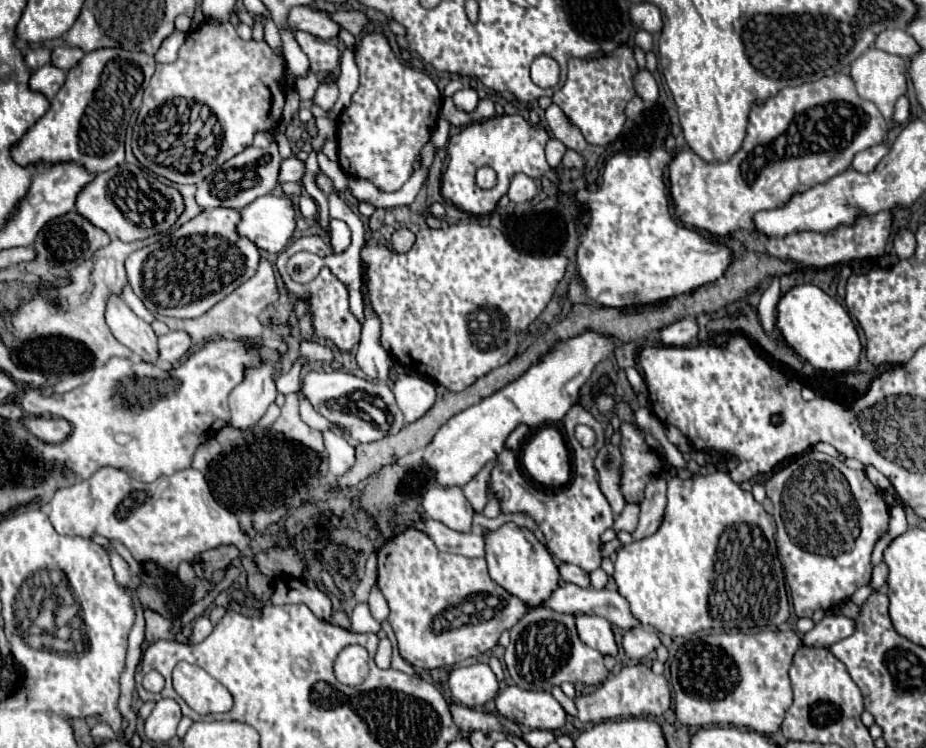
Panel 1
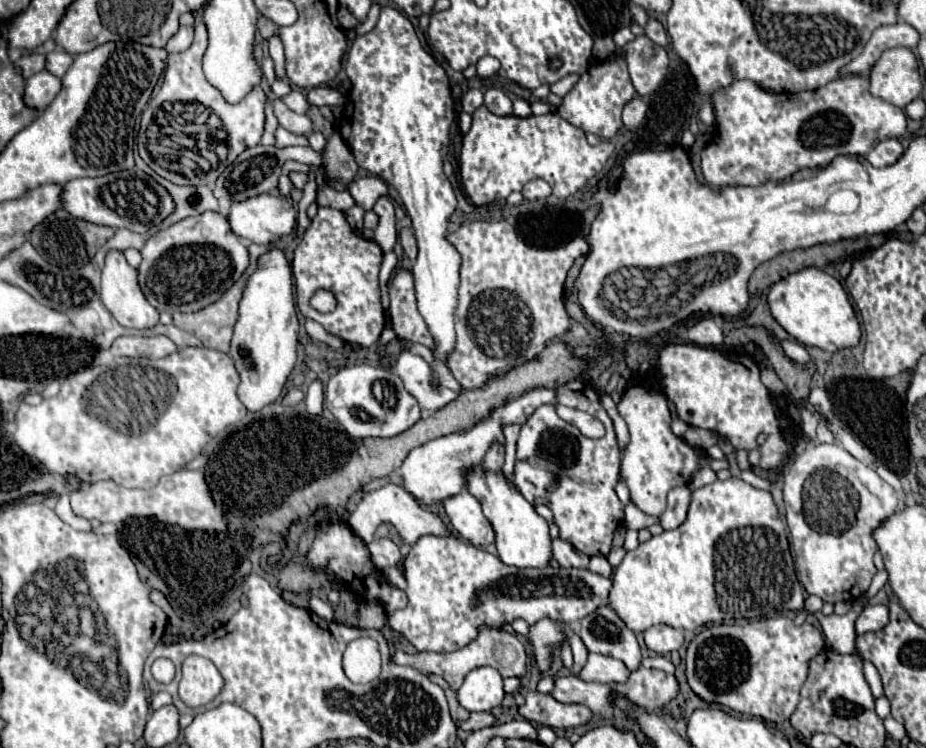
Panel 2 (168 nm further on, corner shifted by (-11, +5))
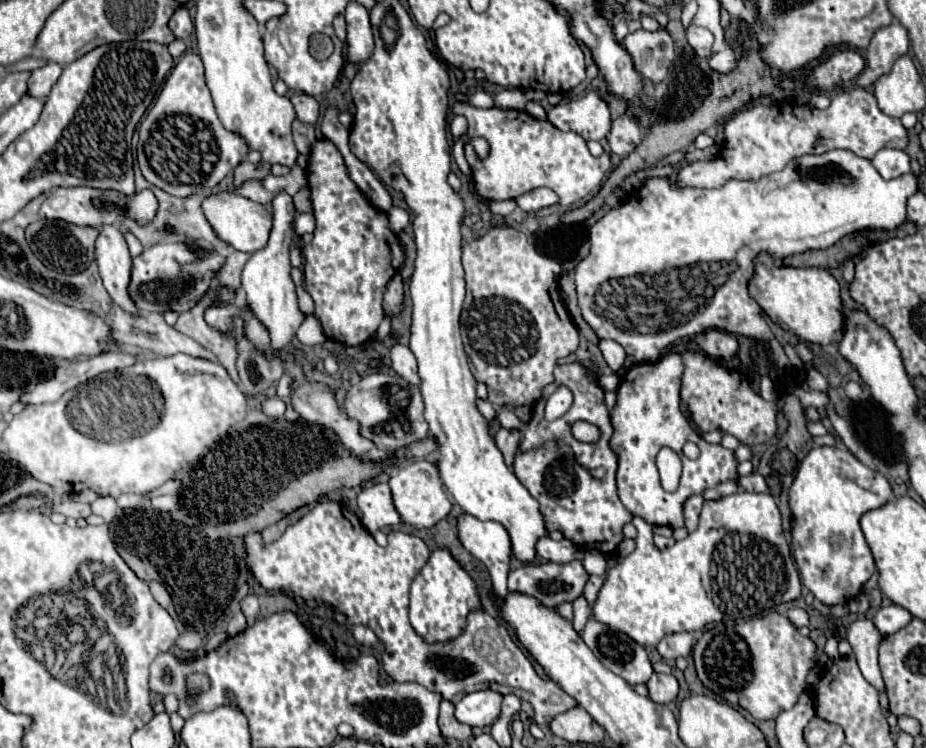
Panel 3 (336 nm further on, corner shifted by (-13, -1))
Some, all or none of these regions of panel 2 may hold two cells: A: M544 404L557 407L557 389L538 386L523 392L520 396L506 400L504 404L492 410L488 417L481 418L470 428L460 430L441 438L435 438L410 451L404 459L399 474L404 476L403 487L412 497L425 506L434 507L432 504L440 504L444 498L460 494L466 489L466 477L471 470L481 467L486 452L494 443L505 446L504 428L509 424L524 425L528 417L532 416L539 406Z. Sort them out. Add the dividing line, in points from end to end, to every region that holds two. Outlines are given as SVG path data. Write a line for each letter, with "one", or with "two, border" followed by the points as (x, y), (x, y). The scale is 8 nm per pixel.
A: one

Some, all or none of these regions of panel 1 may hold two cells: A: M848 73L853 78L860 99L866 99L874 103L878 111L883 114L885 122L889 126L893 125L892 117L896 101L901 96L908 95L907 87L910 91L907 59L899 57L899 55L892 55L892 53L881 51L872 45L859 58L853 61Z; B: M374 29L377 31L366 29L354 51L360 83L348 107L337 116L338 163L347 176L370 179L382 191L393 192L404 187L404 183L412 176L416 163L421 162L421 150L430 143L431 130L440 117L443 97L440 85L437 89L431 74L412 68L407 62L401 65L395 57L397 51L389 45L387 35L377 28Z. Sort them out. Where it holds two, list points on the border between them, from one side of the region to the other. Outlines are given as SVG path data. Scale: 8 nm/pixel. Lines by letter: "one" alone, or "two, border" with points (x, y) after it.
A: one
B: one

